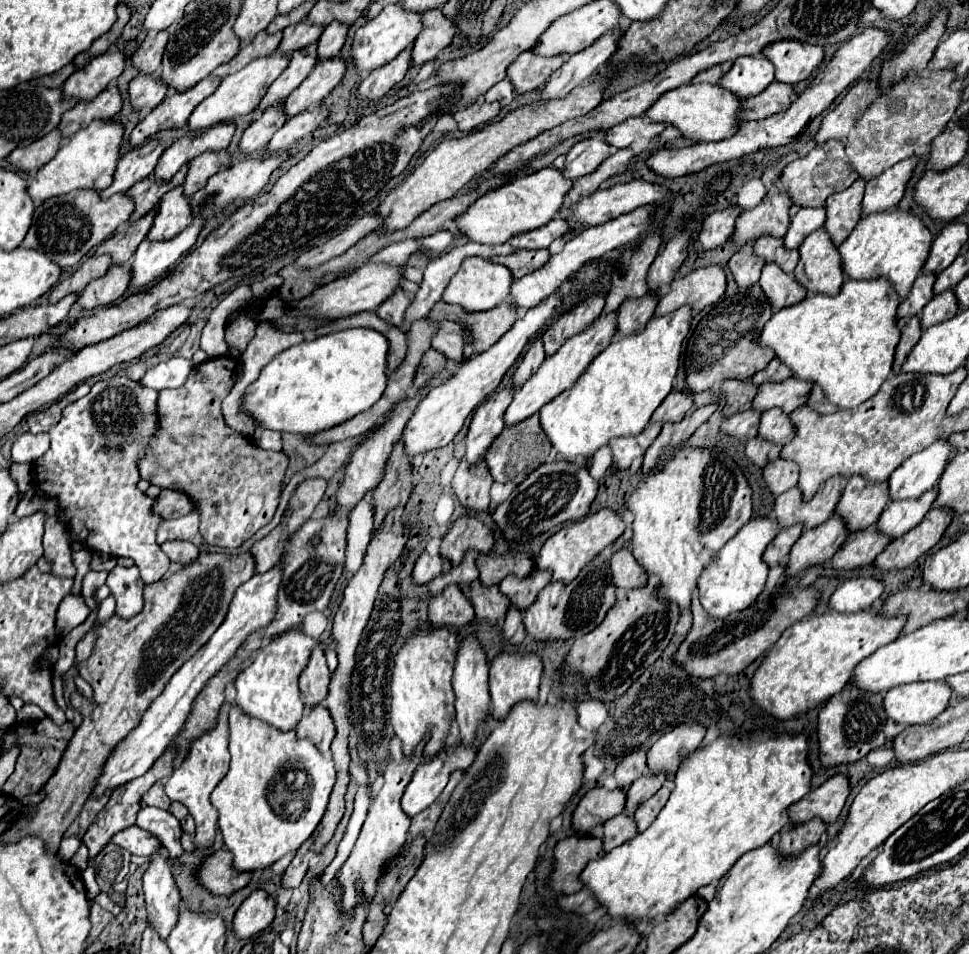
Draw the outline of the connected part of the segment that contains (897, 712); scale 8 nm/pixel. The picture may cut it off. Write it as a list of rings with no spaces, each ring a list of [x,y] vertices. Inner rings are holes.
[[[913,682],[907,686],[895,686],[885,694],[883,708],[887,716],[897,724],[909,726],[935,720],[949,706],[951,688],[947,682]]]

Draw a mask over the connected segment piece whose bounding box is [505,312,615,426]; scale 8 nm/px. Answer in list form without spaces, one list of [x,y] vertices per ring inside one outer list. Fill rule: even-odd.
[[[615,312],[605,316],[605,318],[597,318],[595,324],[587,332],[581,332],[581,334],[573,336],[569,342],[565,342],[559,348],[557,354],[545,358],[541,368],[525,382],[525,386],[515,390],[513,402],[505,410],[505,426],[513,426],[515,422],[527,420],[529,416],[537,414],[537,410],[541,410],[547,402],[555,400],[561,394],[561,390],[571,388],[581,378],[581,374],[587,370],[587,366],[593,362],[593,358],[611,344],[613,334],[615,334]]]

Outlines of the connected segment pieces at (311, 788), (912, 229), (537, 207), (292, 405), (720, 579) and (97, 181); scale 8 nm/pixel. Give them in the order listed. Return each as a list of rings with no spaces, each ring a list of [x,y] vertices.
[[[235,704],[229,712],[229,752],[229,772],[213,790],[211,804],[219,812],[219,828],[225,846],[233,854],[233,868],[239,872],[265,870],[285,854],[299,850],[299,846],[313,834],[313,830],[321,822],[327,810],[329,794],[335,786],[333,760],[319,754],[319,750],[309,740],[297,740],[295,730],[279,732],[261,720],[241,714]]]
[[[889,210],[861,218],[861,222],[855,226],[849,238],[839,246],[845,280],[885,278],[893,286],[897,296],[905,300],[927,260],[931,240],[931,232],[923,226],[923,222],[917,216],[909,212]]]
[[[547,166],[533,174],[519,176],[507,186],[489,190],[487,194],[477,198],[467,208],[467,212],[463,212],[457,218],[457,228],[473,242],[481,242],[489,246],[505,244],[509,238],[515,238],[523,232],[545,226],[549,220],[553,220],[571,186],[573,186],[573,180],[565,178],[563,172],[557,170],[555,166]]]
[[[349,328],[321,336],[311,342],[305,340],[277,354],[261,370],[259,378],[247,388],[245,410],[257,422],[265,424],[271,430],[305,434],[305,436],[319,434],[323,430],[339,426],[341,422],[347,422],[349,418],[359,414],[359,410],[367,410],[379,400],[379,396],[387,386],[387,374],[385,374],[387,354],[389,354],[387,338],[383,338],[383,334],[371,328]]]
[[[755,518],[749,520],[737,534],[731,538],[723,550],[715,556],[715,560],[703,570],[699,578],[699,600],[703,610],[711,618],[727,618],[729,614],[747,610],[757,596],[763,592],[769,568],[761,560],[767,544],[777,536],[779,524],[773,518]]]
[[[109,120],[91,122],[87,128],[75,132],[67,144],[63,144],[57,156],[47,162],[27,186],[27,194],[33,202],[43,202],[53,196],[63,196],[71,190],[105,190],[113,182],[113,172],[119,160],[119,146],[123,140],[123,126]]]

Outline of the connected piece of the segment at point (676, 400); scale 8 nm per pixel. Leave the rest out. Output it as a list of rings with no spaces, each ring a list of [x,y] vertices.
[[[671,392],[659,406],[659,410],[655,410],[655,414],[651,416],[651,424],[661,422],[681,422],[685,418],[685,414],[689,412],[689,408],[693,406],[693,400],[689,394],[685,392]]]

